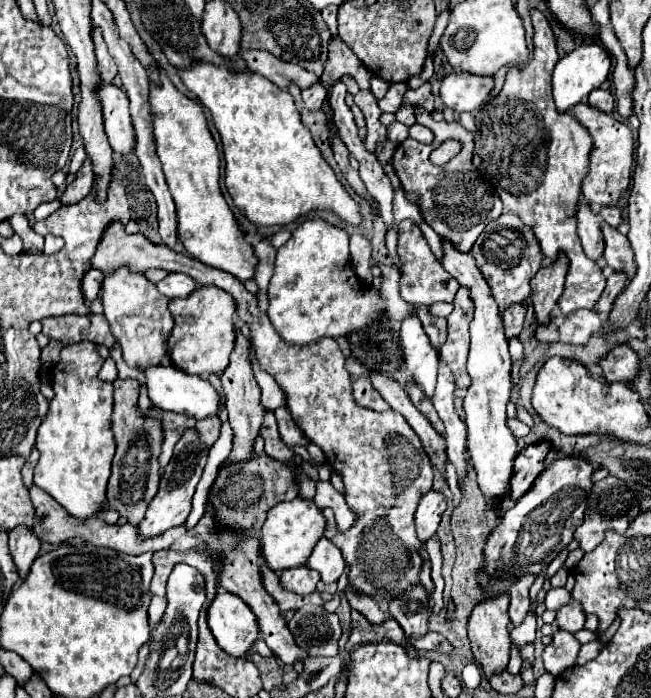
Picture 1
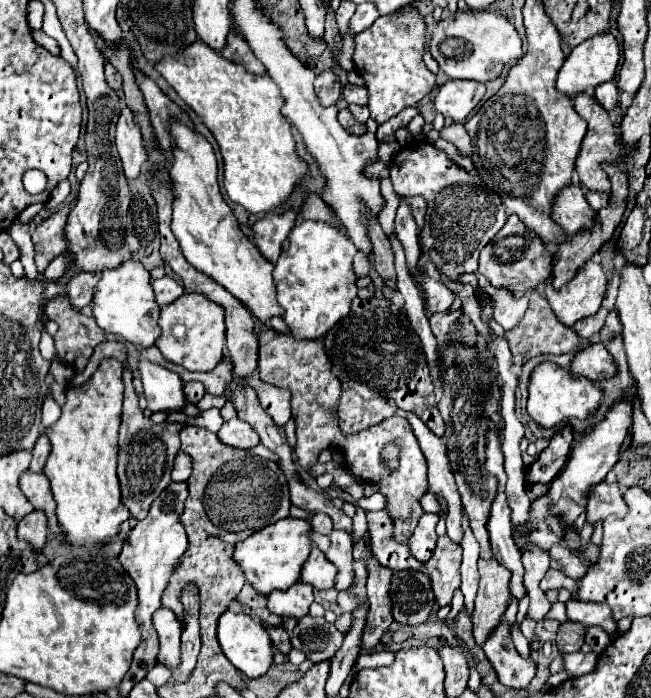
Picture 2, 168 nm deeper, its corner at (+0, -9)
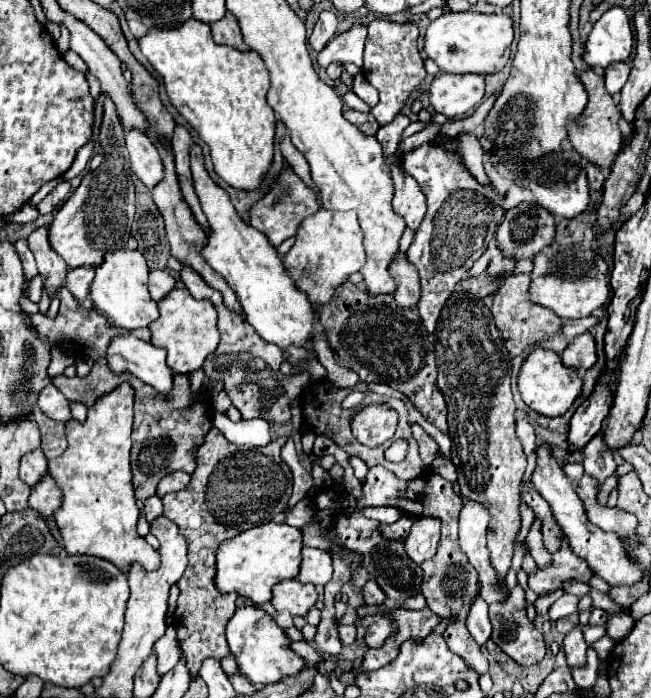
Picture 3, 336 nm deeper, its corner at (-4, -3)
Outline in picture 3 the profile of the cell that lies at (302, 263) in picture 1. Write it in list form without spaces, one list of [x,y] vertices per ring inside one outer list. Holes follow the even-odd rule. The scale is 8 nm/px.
[[[319,210],[299,224],[293,248],[285,254],[283,264],[293,276],[297,286],[309,296],[313,306],[329,302],[335,288],[347,282],[349,274],[361,270],[365,262],[363,232],[355,218],[355,212],[331,212]]]

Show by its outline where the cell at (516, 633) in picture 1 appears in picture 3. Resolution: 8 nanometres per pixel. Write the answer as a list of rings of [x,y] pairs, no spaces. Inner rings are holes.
[[[563,594],[551,608],[549,608],[549,618],[551,622],[563,618],[563,616],[569,616],[573,612],[577,612],[577,604],[579,604],[579,598],[573,596],[573,594]]]

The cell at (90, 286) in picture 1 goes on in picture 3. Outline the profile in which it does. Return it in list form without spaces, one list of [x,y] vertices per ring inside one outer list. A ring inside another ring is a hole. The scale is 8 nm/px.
[[[73,268],[73,270],[69,270],[67,280],[65,280],[67,290],[77,300],[85,300],[89,294],[89,284],[91,284],[93,274],[95,274],[95,268]]]

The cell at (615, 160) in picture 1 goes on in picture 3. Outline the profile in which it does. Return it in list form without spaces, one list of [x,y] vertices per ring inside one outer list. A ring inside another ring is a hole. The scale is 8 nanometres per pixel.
[[[583,70],[579,72],[579,80],[583,82],[587,94],[589,94],[589,102],[583,110],[583,114],[579,116],[579,122],[569,122],[567,124],[567,130],[569,130],[569,140],[573,144],[573,148],[587,160],[591,160],[593,164],[599,164],[599,166],[605,166],[609,168],[611,162],[615,160],[615,156],[619,154],[621,150],[621,144],[623,144],[623,136],[621,136],[621,130],[617,126],[621,114],[619,114],[619,108],[617,104],[613,102],[613,96],[605,90],[605,80],[603,80],[603,74],[599,70]]]

